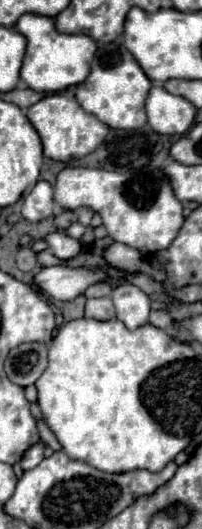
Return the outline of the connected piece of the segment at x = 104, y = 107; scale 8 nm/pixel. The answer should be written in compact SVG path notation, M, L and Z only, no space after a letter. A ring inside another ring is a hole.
M117 40L111 44L99 44L95 58L91 62L91 74L85 82L77 86L75 98L81 104L81 108L93 116L97 116L103 124L109 128L119 130L137 130L147 124L145 120L145 92L149 92L151 82L141 72L141 66L129 50Z

